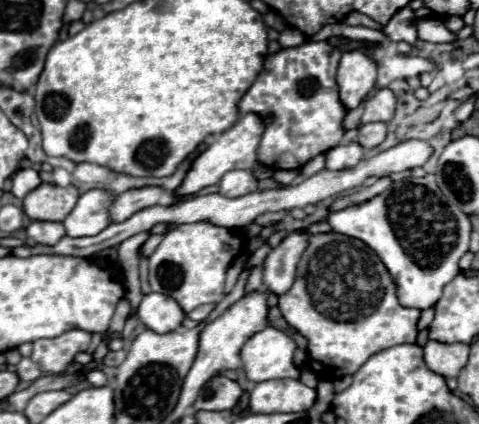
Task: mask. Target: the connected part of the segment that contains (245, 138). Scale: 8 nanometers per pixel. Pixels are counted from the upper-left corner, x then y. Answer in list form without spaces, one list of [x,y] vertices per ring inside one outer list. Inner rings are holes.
[[[242,114],[238,118],[238,122],[226,130],[224,134],[220,134],[216,138],[216,142],[212,142],[206,152],[202,152],[194,162],[192,162],[192,168],[188,170],[184,182],[180,184],[180,188],[176,190],[176,196],[184,196],[184,194],[196,194],[198,190],[206,188],[206,186],[212,186],[212,184],[218,184],[220,178],[230,172],[230,170],[236,170],[236,168],[254,168],[256,164],[256,150],[258,150],[258,144],[260,144],[260,138],[264,134],[264,118],[260,114]]]

